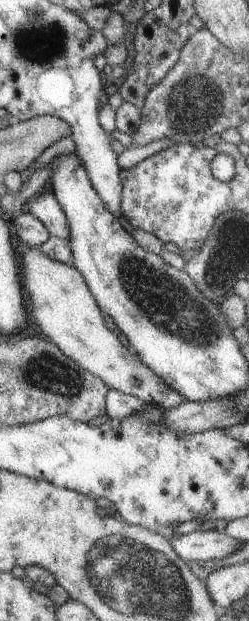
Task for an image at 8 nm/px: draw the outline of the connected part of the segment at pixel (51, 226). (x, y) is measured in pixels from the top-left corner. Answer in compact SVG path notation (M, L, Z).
M44 190L41 194L26 201L24 205L27 212L32 213L44 223L50 236L54 235L69 242L68 221L54 193Z

